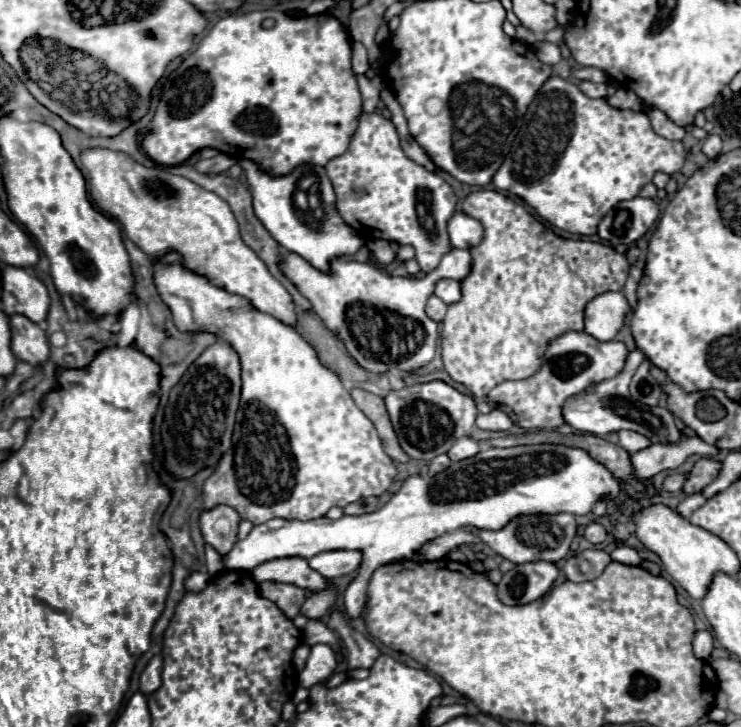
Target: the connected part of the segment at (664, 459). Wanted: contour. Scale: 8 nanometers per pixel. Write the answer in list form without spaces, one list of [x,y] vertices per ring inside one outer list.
[[[681,433],[679,443],[651,443],[643,451],[633,453],[631,461],[639,479],[651,479],[661,471],[677,469],[691,455],[713,457],[715,453],[717,449],[709,443],[703,443],[703,439],[687,437],[685,433]]]

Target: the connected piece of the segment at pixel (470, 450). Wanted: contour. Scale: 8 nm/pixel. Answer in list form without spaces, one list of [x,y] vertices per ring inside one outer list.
[[[461,437],[455,441],[455,445],[449,449],[449,459],[459,461],[459,459],[469,459],[471,455],[479,453],[479,443],[473,441],[471,437]]]

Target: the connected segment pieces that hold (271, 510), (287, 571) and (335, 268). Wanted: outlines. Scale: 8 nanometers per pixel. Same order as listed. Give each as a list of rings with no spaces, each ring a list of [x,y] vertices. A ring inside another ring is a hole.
[[[169,251],[165,253],[163,257],[155,259],[153,261],[155,265],[155,273],[153,273],[153,283],[157,287],[157,293],[159,297],[163,299],[163,303],[171,309],[171,315],[173,315],[173,321],[175,321],[175,327],[179,327],[179,331],[207,331],[207,333],[213,333],[213,335],[219,335],[223,341],[227,341],[239,355],[239,361],[241,361],[241,381],[243,381],[243,387],[241,387],[241,407],[239,407],[239,421],[235,425],[235,433],[233,433],[233,445],[231,449],[221,457],[215,473],[205,481],[205,487],[203,487],[203,497],[205,497],[205,503],[203,503],[203,509],[211,509],[215,505],[231,505],[233,509],[239,511],[241,519],[249,519],[253,525],[261,525],[269,519],[275,519],[275,517],[283,517],[283,519],[299,519],[299,521],[309,521],[309,519],[317,519],[317,517],[323,517],[331,507],[345,507],[361,497],[369,497],[369,495],[383,495],[391,481],[395,479],[397,475],[397,467],[395,463],[391,461],[391,457],[383,451],[383,445],[381,445],[381,439],[373,427],[373,423],[363,415],[363,411],[355,405],[355,401],[351,399],[349,391],[341,385],[339,377],[329,371],[327,367],[321,365],[321,361],[317,359],[315,355],[315,349],[291,327],[291,325],[285,325],[281,323],[279,319],[275,319],[273,315],[267,315],[267,313],[261,313],[257,311],[255,307],[251,307],[251,301],[249,299],[243,299],[241,295],[235,295],[235,293],[229,293],[217,285],[213,285],[205,275],[197,275],[193,271],[189,271],[185,265],[183,265],[183,257],[177,253],[177,251]]]
[[[271,559],[253,569],[257,583],[263,581],[281,581],[291,583],[307,591],[319,591],[325,587],[325,577],[307,565],[305,559]]]
[[[451,249],[437,269],[425,277],[389,277],[371,263],[331,259],[329,271],[311,267],[303,257],[287,253],[279,263],[281,273],[293,281],[297,291],[309,299],[313,311],[323,319],[329,331],[343,339],[355,361],[371,371],[411,371],[429,363],[437,347],[437,323],[425,315],[425,303],[433,295],[439,279],[463,280],[471,271],[471,255],[467,249]]]

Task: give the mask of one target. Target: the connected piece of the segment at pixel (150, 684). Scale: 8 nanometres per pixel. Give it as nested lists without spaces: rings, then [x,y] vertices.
[[[155,655],[155,657],[147,663],[145,671],[141,673],[141,681],[139,681],[140,692],[149,695],[149,693],[153,693],[155,689],[159,689],[159,685],[161,685],[161,667],[163,667],[163,659],[161,659],[161,655]]]

